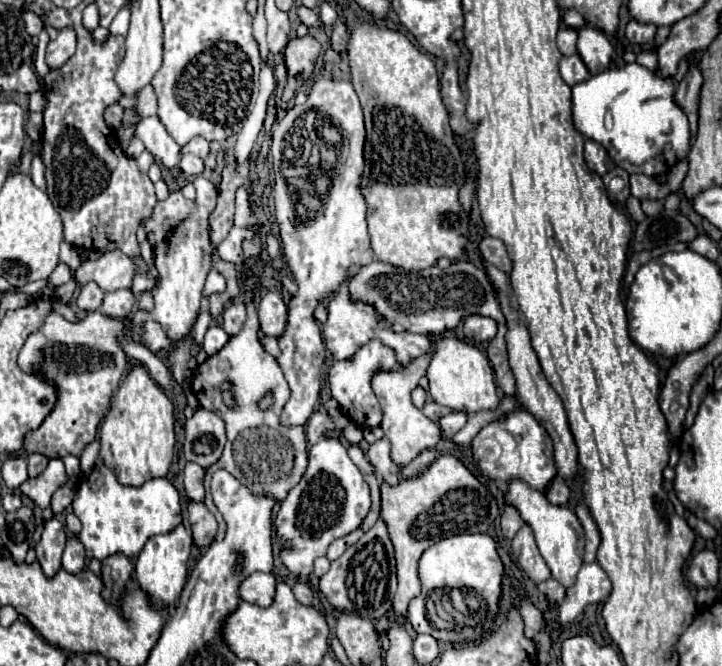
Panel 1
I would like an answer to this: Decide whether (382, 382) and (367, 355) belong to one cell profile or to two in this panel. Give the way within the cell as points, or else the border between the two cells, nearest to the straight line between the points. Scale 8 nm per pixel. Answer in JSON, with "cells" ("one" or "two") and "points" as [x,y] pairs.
{"cells":"two","points":[[380,425],[383,414],[380,403],[377,401],[377,396],[372,388],[372,378],[381,371],[399,371],[399,369],[404,368],[404,365]]}

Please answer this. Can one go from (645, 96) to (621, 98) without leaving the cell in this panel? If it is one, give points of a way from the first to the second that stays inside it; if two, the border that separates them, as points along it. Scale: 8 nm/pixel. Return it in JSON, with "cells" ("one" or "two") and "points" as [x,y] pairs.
{"cells":"one","points":[[633,97]]}

